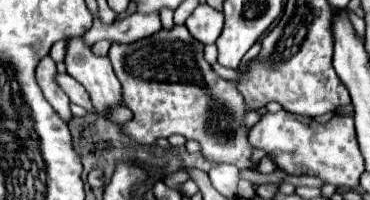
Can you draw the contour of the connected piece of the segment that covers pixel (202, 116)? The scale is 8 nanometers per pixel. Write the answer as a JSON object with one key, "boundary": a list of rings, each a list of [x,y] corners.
{"boundary":[[[176,25],[172,31],[160,29],[152,37],[130,45],[114,43],[110,47],[108,57],[122,83],[124,105],[134,113],[134,119],[124,125],[124,131],[146,145],[154,145],[158,137],[178,133],[198,141],[208,161],[232,163],[240,169],[248,169],[252,147],[242,123],[242,115],[246,113],[244,99],[232,81],[212,71],[210,63],[202,57],[202,49],[204,45],[196,41],[184,25]]]}

